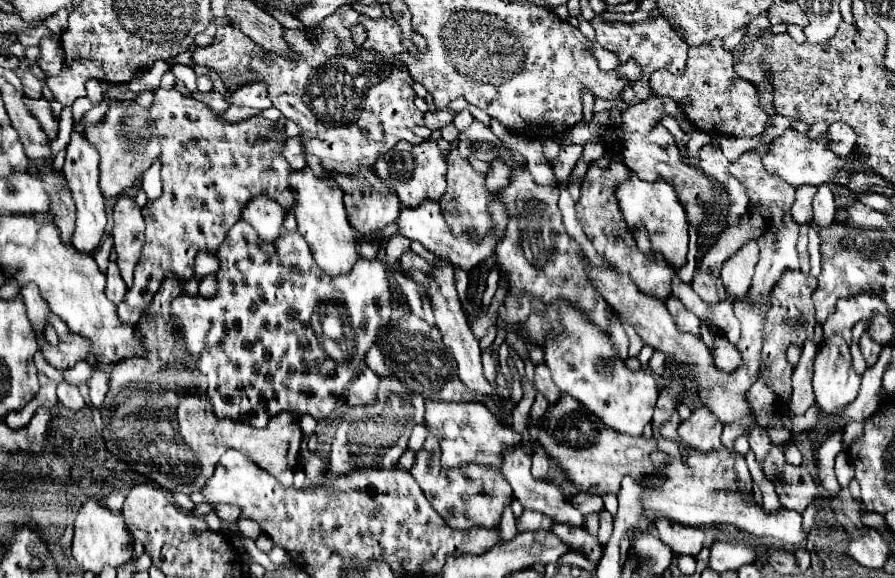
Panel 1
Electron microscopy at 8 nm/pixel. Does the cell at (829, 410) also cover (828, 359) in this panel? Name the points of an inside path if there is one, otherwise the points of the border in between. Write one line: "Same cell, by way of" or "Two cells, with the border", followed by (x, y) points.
Same cell, by way of (833, 385)

